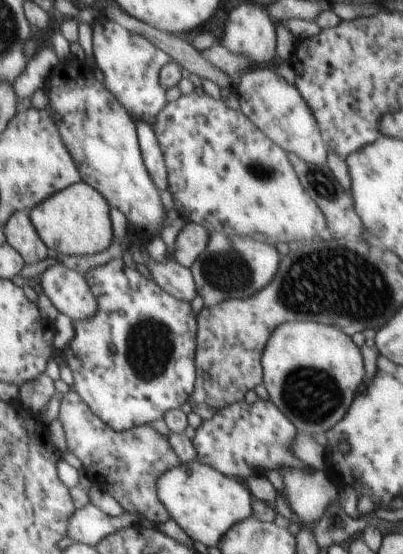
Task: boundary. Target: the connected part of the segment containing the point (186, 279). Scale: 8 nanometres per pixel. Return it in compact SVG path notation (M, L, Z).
M164 258L157 262L150 259L146 268L151 279L174 298L188 302L197 294L190 269L180 266L176 261Z

